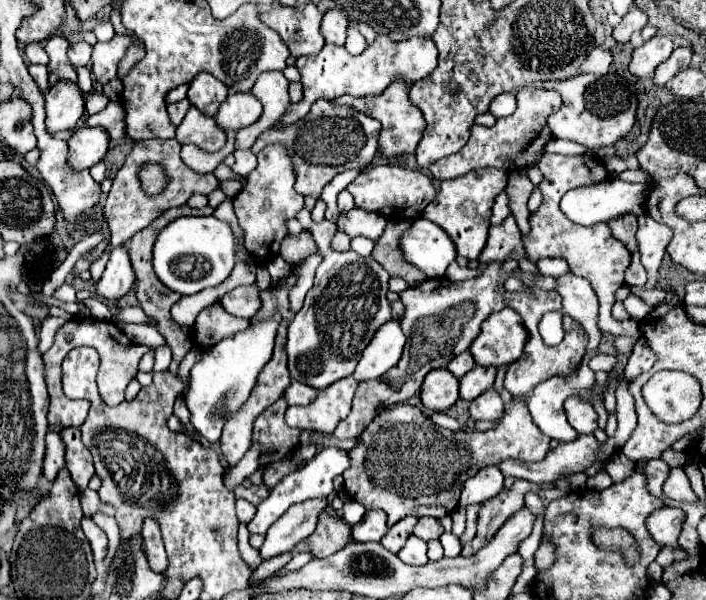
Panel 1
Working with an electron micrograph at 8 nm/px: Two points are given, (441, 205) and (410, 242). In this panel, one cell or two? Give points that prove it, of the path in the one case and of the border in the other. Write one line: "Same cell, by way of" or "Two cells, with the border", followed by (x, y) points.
Two cells, with the border (422, 216), (448, 233), (448, 236), (455, 244), (457, 255)

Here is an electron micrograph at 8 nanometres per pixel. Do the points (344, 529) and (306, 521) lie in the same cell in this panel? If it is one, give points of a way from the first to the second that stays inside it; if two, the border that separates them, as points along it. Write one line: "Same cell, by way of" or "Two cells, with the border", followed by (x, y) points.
Two cells, with the border (293, 551), (302, 540), (309, 538), (314, 533), (321, 513), (326, 511)

